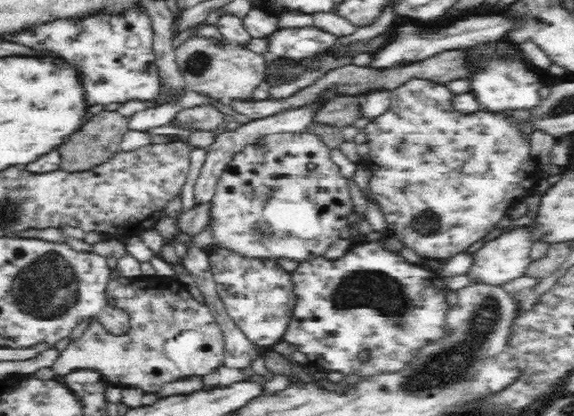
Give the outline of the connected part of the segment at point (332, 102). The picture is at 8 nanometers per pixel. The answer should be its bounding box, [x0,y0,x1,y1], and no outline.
[312,95,361,130]

